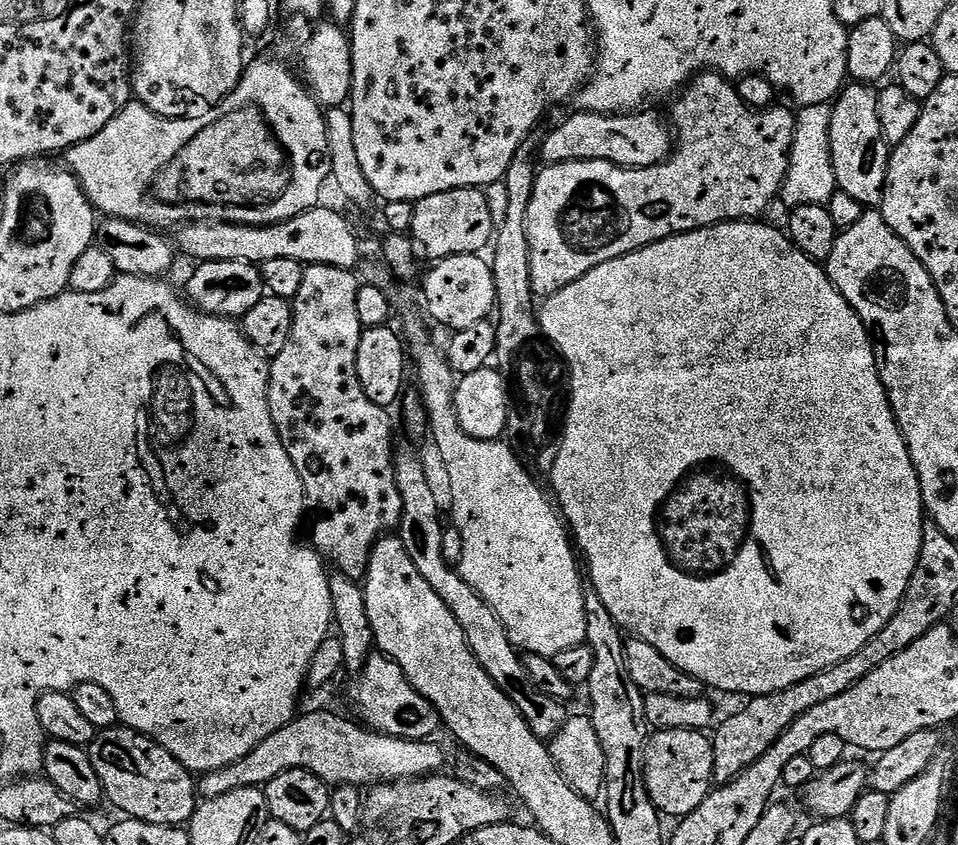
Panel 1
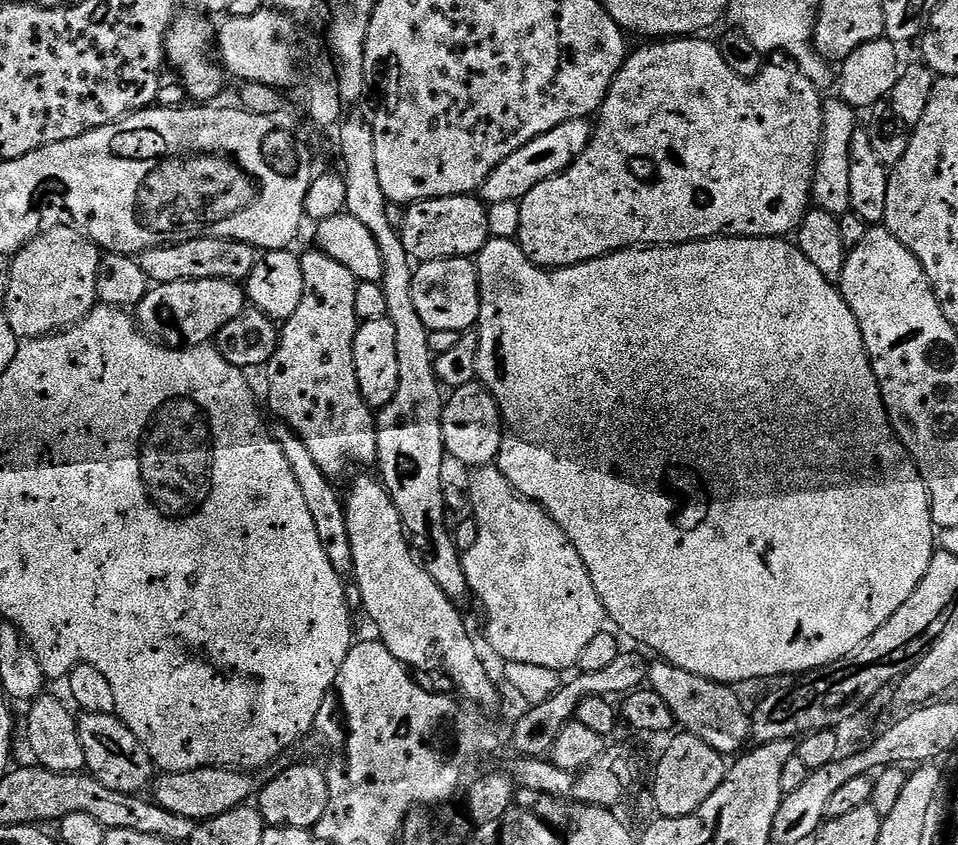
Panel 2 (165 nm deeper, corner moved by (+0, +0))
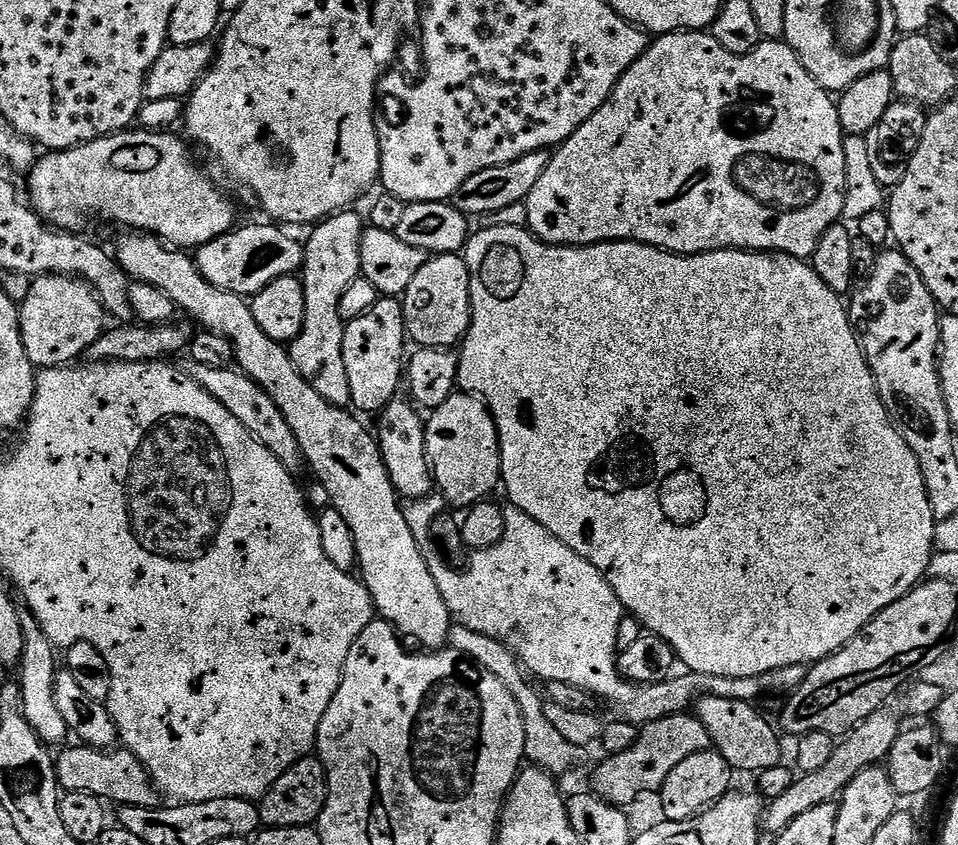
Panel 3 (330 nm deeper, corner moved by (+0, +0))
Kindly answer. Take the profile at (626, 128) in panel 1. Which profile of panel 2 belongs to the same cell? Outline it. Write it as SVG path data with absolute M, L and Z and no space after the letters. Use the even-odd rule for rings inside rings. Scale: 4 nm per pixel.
M587 119L562 122L562 126L554 126L554 130L526 142L526 146L514 150L514 154L510 154L510 158L498 162L498 166L494 166L494 170L478 190L483 203L489 206L507 200L519 202L543 180L549 180L552 176L566 171L584 153L586 146L592 140L594 128L591 123L589 125L588 123Z

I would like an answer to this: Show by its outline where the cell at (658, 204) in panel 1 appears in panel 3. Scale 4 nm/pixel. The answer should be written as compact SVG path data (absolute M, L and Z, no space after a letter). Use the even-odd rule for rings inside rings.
M707 31L666 32L657 35L622 74L603 106L563 144L551 153L546 170L534 190L530 190L526 205L528 223L533 236L546 244L583 246L607 244L613 240L632 240L636 244L649 244L663 248L676 256L697 256L703 252L784 252L799 260L808 260L818 246L818 240L830 226L843 217L846 206L846 150L844 128L840 125L840 109L837 101L802 66L798 54L780 38L761 39L750 54L730 54L722 50Z

